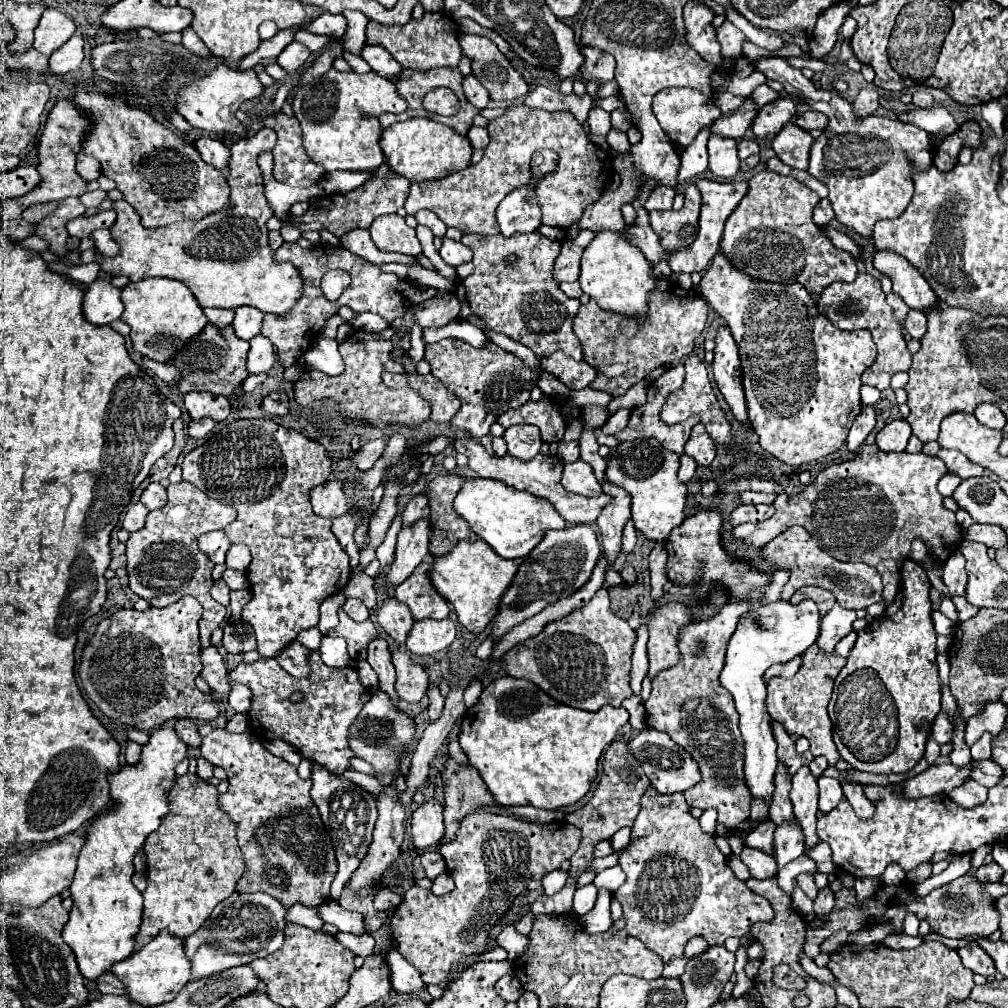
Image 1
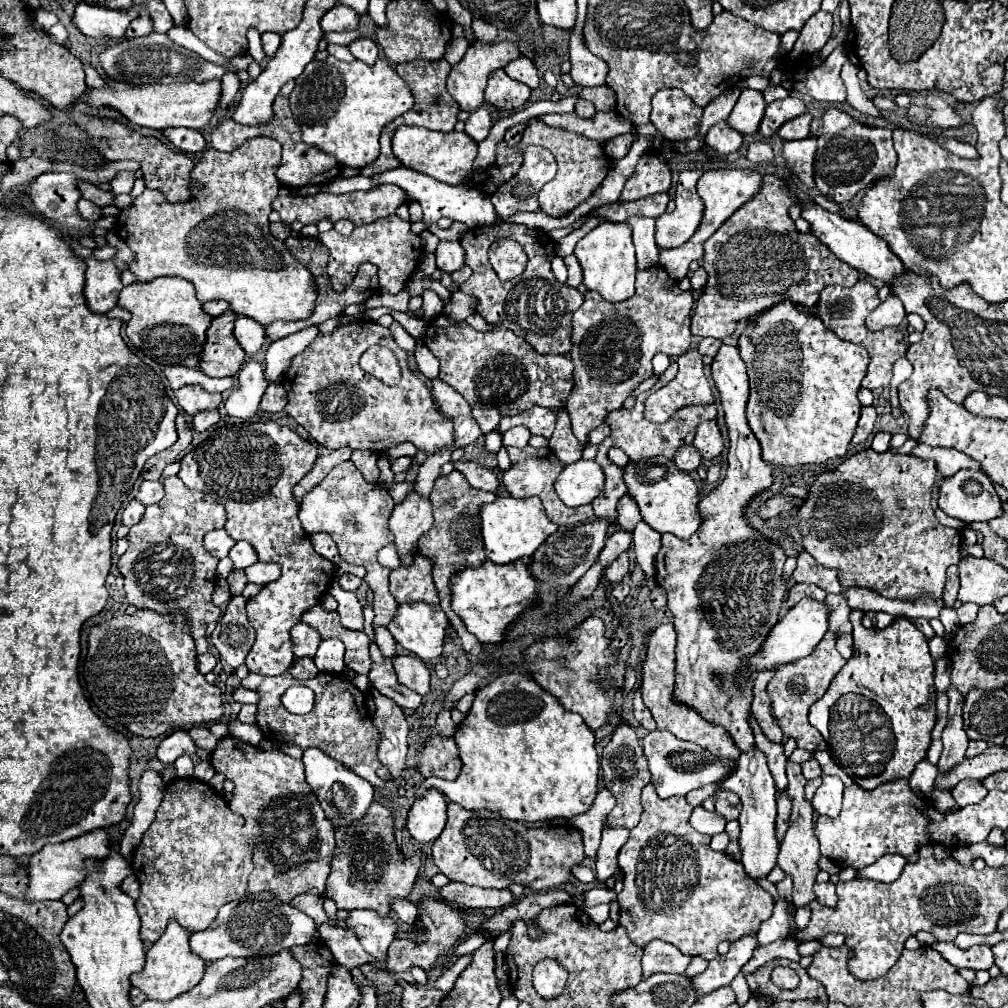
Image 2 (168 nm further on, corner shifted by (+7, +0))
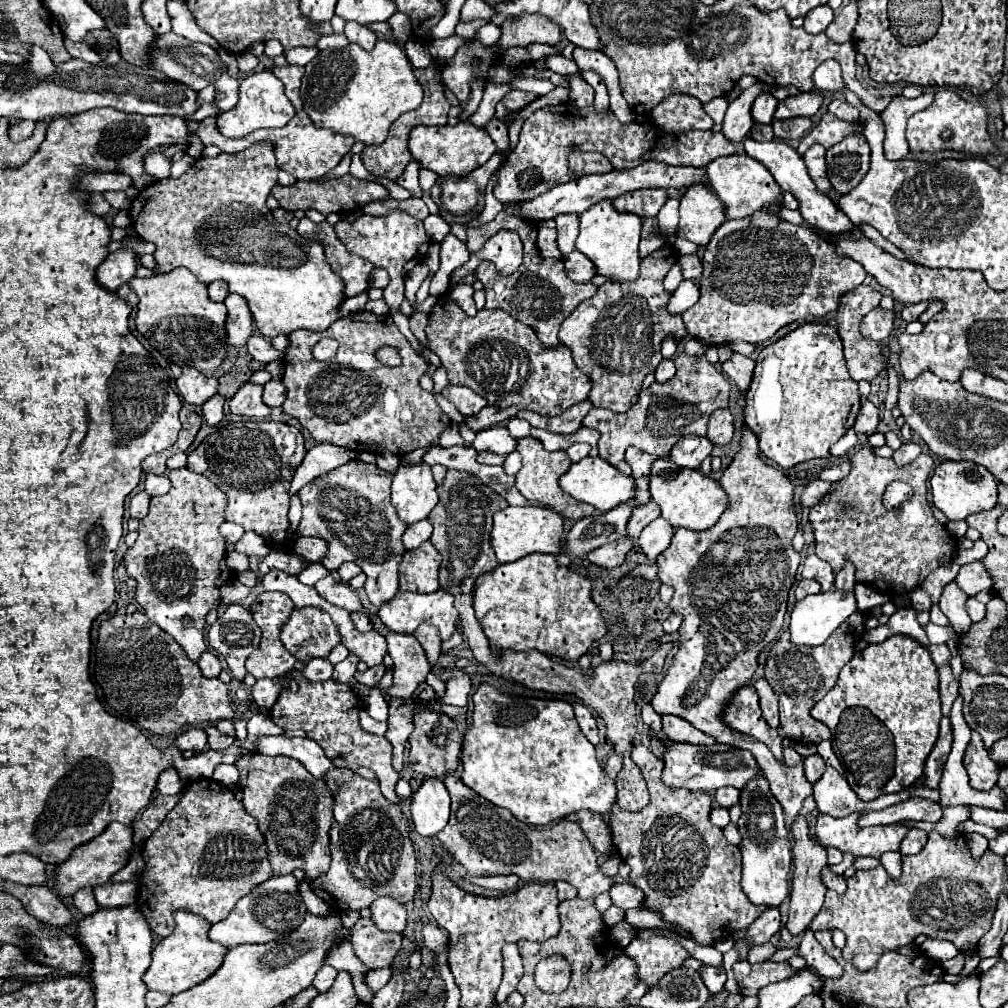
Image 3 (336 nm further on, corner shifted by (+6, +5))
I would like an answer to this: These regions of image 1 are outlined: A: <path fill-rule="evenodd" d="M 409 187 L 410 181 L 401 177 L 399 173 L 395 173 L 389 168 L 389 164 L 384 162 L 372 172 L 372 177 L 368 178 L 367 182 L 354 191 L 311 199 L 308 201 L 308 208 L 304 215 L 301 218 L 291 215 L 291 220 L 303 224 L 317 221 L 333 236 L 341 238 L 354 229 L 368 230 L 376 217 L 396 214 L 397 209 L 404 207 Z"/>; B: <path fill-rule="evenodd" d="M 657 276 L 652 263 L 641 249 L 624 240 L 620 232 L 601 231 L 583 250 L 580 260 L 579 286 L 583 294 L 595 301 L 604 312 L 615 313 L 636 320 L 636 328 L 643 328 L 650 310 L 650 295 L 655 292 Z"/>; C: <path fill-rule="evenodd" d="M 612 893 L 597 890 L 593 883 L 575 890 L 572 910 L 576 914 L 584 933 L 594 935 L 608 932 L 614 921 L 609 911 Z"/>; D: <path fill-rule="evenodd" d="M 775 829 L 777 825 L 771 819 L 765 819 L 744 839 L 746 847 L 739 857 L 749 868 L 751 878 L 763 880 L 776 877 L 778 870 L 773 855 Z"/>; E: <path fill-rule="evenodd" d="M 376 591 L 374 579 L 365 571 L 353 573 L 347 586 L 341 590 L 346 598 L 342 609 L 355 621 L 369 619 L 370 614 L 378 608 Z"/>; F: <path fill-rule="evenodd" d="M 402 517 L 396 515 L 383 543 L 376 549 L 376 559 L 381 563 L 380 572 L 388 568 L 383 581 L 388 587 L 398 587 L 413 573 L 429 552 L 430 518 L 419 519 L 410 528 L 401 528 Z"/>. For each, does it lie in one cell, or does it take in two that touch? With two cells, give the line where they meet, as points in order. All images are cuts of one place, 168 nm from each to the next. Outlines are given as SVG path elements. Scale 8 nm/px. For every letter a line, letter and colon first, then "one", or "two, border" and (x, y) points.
A: one
B: one
C: two, border (598, 890), (594, 905), (587, 912), (577, 917)
D: two, border (746, 846), (760, 848), (772, 855)
E: two, border (346, 598), (358, 598), (370, 613)
F: two, border (402, 528), (396, 535), (392, 563), (387, 567)

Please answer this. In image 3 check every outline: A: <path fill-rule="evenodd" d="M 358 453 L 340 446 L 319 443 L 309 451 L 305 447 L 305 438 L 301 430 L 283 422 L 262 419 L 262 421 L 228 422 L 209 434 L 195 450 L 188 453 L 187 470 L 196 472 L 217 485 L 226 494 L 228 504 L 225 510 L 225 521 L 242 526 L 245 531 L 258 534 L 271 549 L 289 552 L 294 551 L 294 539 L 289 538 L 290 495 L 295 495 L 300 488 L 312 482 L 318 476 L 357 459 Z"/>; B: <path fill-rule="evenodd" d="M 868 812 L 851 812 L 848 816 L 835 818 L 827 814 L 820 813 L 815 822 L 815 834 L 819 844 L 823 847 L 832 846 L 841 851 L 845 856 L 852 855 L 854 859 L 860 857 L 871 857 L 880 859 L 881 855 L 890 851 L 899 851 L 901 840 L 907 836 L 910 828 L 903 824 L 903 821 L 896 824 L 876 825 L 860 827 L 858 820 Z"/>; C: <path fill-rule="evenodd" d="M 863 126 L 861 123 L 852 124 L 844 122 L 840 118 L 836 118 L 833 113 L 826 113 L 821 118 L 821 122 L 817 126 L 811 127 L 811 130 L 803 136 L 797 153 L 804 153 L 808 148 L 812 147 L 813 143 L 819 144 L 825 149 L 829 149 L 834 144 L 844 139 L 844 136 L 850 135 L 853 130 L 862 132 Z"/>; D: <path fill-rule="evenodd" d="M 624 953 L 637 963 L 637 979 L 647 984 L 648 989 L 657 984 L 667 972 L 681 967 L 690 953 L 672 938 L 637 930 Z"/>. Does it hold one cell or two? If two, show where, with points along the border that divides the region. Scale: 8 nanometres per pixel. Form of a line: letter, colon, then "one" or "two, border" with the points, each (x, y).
A: two, border (307, 450), (291, 478), (290, 494)
B: one
C: one
D: one

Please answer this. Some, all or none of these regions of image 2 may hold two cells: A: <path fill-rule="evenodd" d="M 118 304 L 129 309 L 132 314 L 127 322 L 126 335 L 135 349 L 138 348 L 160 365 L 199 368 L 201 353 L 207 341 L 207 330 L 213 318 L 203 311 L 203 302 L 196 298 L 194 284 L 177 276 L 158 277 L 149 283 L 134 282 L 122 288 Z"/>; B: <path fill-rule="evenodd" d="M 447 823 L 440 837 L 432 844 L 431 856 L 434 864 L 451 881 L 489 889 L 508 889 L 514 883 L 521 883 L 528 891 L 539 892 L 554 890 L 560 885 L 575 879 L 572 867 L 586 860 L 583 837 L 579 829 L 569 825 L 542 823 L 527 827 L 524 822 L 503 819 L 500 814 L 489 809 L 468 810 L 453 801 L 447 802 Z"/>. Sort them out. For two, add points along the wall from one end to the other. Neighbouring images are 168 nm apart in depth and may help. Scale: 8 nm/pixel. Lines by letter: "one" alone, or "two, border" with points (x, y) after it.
A: one
B: one

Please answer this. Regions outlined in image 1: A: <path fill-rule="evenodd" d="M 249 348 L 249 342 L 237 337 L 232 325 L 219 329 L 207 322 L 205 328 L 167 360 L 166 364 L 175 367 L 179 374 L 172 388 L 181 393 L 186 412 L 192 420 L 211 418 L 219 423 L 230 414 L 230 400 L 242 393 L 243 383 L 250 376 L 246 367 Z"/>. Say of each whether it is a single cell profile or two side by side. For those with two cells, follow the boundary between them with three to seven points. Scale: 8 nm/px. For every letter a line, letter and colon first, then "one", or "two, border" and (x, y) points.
A: two, border (182, 396), (191, 390), (201, 390), (213, 392), (229, 400)

